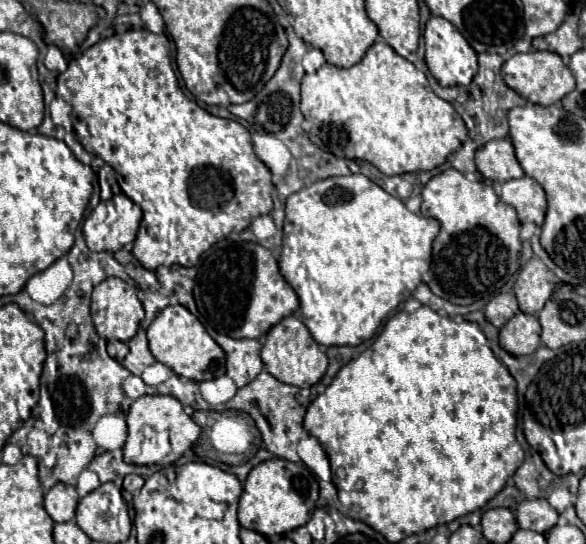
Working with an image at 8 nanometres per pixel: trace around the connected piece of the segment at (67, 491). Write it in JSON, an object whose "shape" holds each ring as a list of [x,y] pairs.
{"shape":[[[62,482],[54,484],[44,496],[44,508],[54,522],[72,520],[74,512],[76,512],[76,504],[78,504],[76,488],[62,484]]]}

